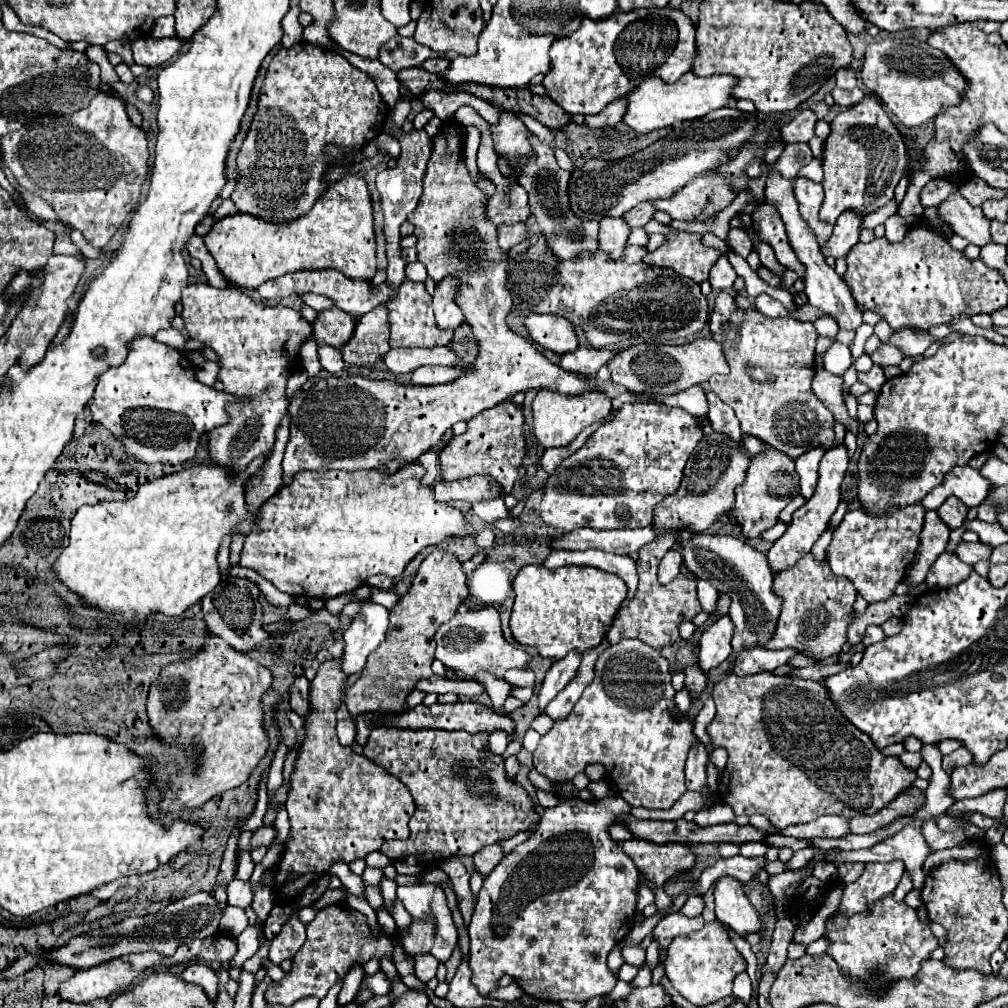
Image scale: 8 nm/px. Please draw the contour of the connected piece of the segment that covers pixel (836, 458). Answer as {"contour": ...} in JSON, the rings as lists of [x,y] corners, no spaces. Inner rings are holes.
{"contour":[[[838,445],[834,449],[828,449],[824,459],[820,461],[820,479],[818,479],[818,485],[816,485],[816,491],[812,495],[812,499],[808,499],[808,503],[804,507],[800,507],[798,511],[794,511],[792,515],[792,523],[788,525],[786,533],[772,543],[770,551],[766,553],[768,555],[768,561],[770,561],[770,567],[774,573],[780,573],[780,571],[786,571],[788,567],[794,567],[806,553],[810,553],[812,545],[818,541],[818,537],[822,535],[822,531],[828,527],[830,523],[830,517],[834,515],[836,507],[838,507],[838,501],[840,501],[840,485],[844,481],[844,475],[846,475],[846,469],[848,469],[848,453],[846,453],[846,447],[844,445]]]}

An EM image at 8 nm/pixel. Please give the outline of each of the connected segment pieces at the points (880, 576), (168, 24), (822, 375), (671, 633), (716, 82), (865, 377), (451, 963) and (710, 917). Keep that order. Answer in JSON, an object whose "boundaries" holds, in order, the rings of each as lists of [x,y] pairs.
{"boundaries":[[[[922,503],[908,507],[890,507],[884,515],[872,515],[862,507],[848,511],[834,531],[834,539],[826,551],[830,569],[840,577],[850,579],[856,591],[868,603],[890,599],[894,595],[894,589],[904,581],[908,567],[914,561],[924,515],[926,509]]],[[[160,17],[152,29],[152,37],[174,37],[176,27],[174,27],[174,17]]],[[[816,369],[814,381],[812,381],[812,391],[824,403],[824,407],[828,407],[828,411],[832,411],[832,415],[838,423],[842,423],[848,431],[858,435],[858,421],[848,415],[846,403],[842,399],[842,377],[836,377],[836,375],[828,373],[826,369]]],[[[660,533],[660,537],[656,541],[644,545],[638,551],[638,561],[636,561],[638,575],[640,575],[638,591],[636,591],[634,599],[620,609],[620,615],[612,625],[614,629],[608,631],[610,643],[618,643],[620,639],[632,637],[632,639],[640,639],[656,649],[668,647],[678,639],[678,625],[682,621],[690,621],[694,615],[698,615],[702,611],[698,597],[696,597],[696,583],[690,581],[686,575],[680,573],[668,587],[658,581],[656,571],[658,571],[660,559],[674,543],[676,543],[676,537],[672,533]]],[[[694,71],[684,73],[676,83],[664,83],[662,79],[644,79],[628,97],[628,111],[624,115],[624,123],[638,133],[650,133],[654,129],[672,127],[678,121],[704,117],[708,111],[728,105],[732,97],[732,89],[738,79],[732,75],[712,75],[700,77]]],[[[874,365],[870,371],[866,373],[858,373],[858,381],[860,383],[866,383],[870,390],[878,393],[880,392],[881,385],[884,385],[886,377],[884,377],[884,371],[880,365]]],[[[458,944],[456,945],[451,957],[447,962],[445,962],[445,967],[447,970],[447,975],[445,982],[448,984],[453,979],[454,975],[456,974],[456,971],[462,961],[461,953]]],[[[714,883],[703,896],[705,907],[704,911],[702,912],[702,917],[706,923],[713,922],[716,919],[713,893],[714,893]]]]}

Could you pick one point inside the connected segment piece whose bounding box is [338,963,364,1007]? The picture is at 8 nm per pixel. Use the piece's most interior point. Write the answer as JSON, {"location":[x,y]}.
{"location":[352,981]}

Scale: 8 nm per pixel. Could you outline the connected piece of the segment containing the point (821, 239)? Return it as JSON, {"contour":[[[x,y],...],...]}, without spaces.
{"contour":[[[796,177],[792,179],[792,183],[794,183],[794,195],[800,207],[800,215],[816,235],[820,247],[824,247],[824,243],[828,241],[828,235],[832,233],[832,225],[820,223],[820,215],[818,215],[820,203],[824,199],[824,189],[820,183],[810,181],[808,177]]]}

